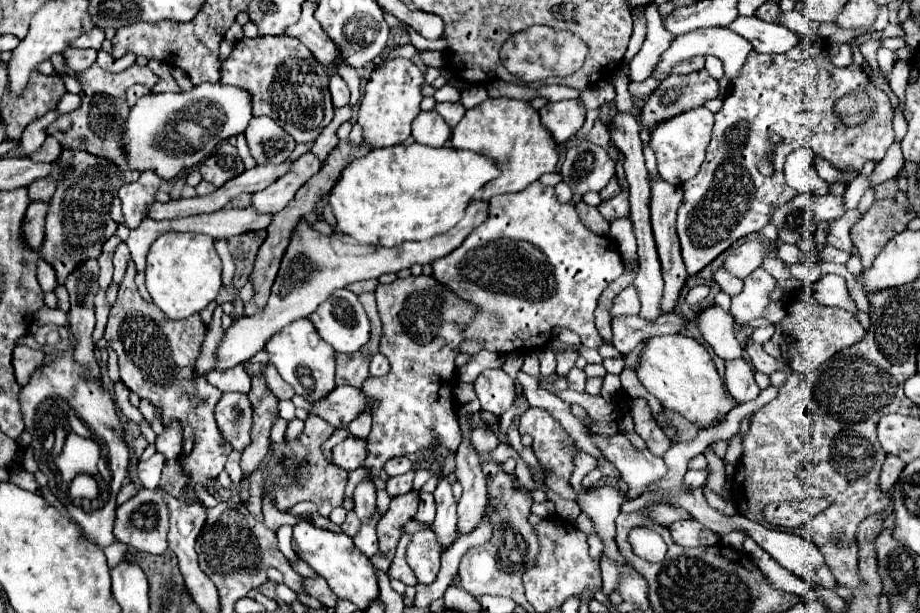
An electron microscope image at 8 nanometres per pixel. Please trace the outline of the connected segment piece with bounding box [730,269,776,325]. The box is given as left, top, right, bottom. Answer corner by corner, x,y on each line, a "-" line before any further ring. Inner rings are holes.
756,269
754,273
750,273
750,277
746,277
744,281
742,293
732,299
730,311
736,323
746,325
748,321
760,317
766,305
770,303
768,293
774,289
776,289
776,279
768,271

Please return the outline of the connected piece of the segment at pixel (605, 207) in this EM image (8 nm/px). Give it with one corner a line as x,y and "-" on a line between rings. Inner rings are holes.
620,191
616,197
612,197
610,201
602,201
602,205
598,205
600,215
606,221
614,221
614,219
622,219
630,215
630,205
628,205
628,191

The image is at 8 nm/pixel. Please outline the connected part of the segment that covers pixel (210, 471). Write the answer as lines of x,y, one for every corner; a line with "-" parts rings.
130,259
126,275
120,283
116,305
110,309
108,325
104,331
104,339
118,353
120,363
120,379
122,383
138,393
142,399
148,399
152,405
162,407
164,425
170,421
178,421
184,429
184,447
180,465
190,477
190,487
186,491
188,497
196,499
194,485
212,481
226,463
226,457
232,451
232,445
222,439
214,421
214,407
218,397
222,395
216,387
212,387
204,377
196,377
194,361
200,353
200,345
206,335
206,325
200,315
186,317
182,321
174,321
166,317
156,305
146,303
138,287
134,283
136,265

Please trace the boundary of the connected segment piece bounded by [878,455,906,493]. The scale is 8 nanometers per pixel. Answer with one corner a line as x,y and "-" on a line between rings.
888,455
884,465
882,465
882,473
880,473
880,481
878,481
878,487
882,487
882,493
890,493
894,489
894,481
898,481
902,469
904,469
904,461
894,457
894,455

